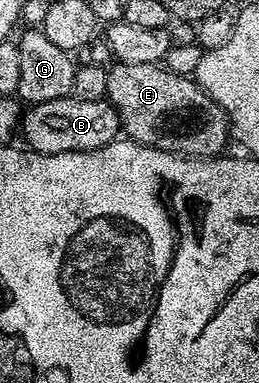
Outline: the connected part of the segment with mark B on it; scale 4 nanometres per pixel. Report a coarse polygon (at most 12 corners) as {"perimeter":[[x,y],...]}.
{"perimeter":[[105,98],[38,102],[19,123],[40,154],[98,150],[121,121]]}

